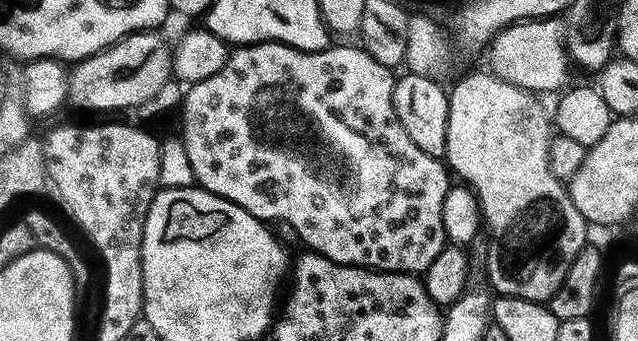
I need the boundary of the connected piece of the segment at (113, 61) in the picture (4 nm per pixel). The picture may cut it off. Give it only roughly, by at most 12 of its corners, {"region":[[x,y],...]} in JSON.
{"region":[[158,32],[75,61],[71,103],[130,110],[171,81]]}

